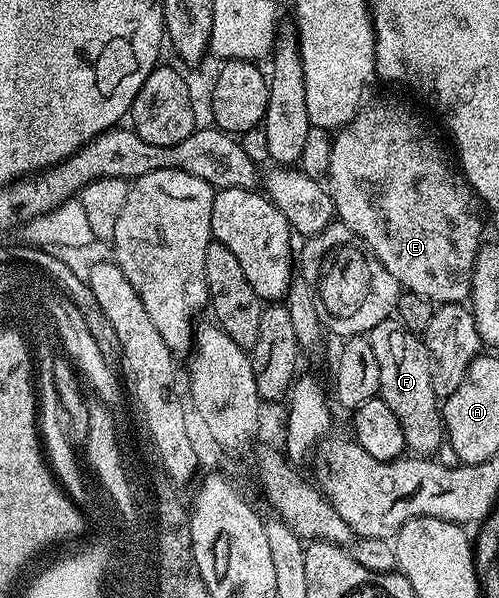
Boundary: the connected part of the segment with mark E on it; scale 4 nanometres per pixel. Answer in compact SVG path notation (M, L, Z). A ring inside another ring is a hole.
M371 100L364 104L363 108L359 110L359 114L349 124L338 131L341 132L343 137L338 135L337 132L334 134L331 143L329 169L325 178L326 184L329 186L332 203L335 204L338 220L342 221L344 225L348 225L375 252L377 259L381 259L381 263L389 271L389 275L393 275L393 279L397 279L406 292L427 297L432 303L466 302L471 296L471 273L475 270L475 257L479 254L481 248L479 221L475 218L474 211L470 209L471 201L473 202L472 194L469 192L464 178L457 172L452 158L451 161L447 158L447 153L443 150L442 143L435 138L434 131L423 122L421 114L414 113L409 106L402 105L399 101Z

